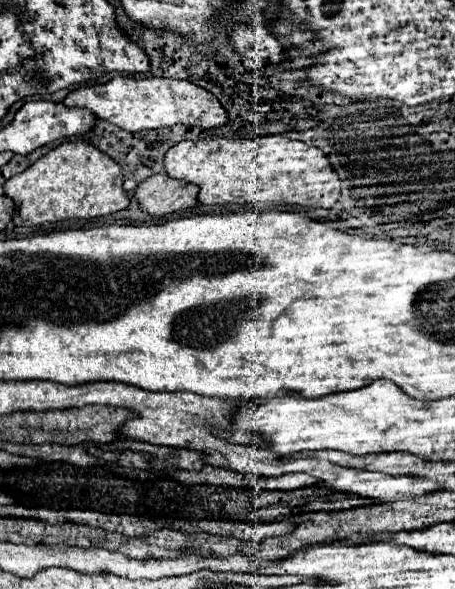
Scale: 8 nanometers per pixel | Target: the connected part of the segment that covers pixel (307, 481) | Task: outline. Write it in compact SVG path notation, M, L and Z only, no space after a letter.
M291 473L291 475L283 475L279 479L269 479L269 487L273 487L273 489L297 489L297 487L307 487L313 483L315 483L315 479L307 477L303 473Z

